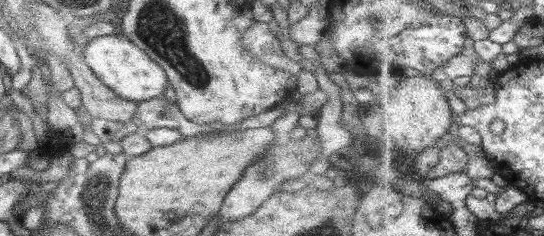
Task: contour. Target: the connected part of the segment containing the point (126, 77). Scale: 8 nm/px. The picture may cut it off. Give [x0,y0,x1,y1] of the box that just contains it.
[81,34,168,103]

